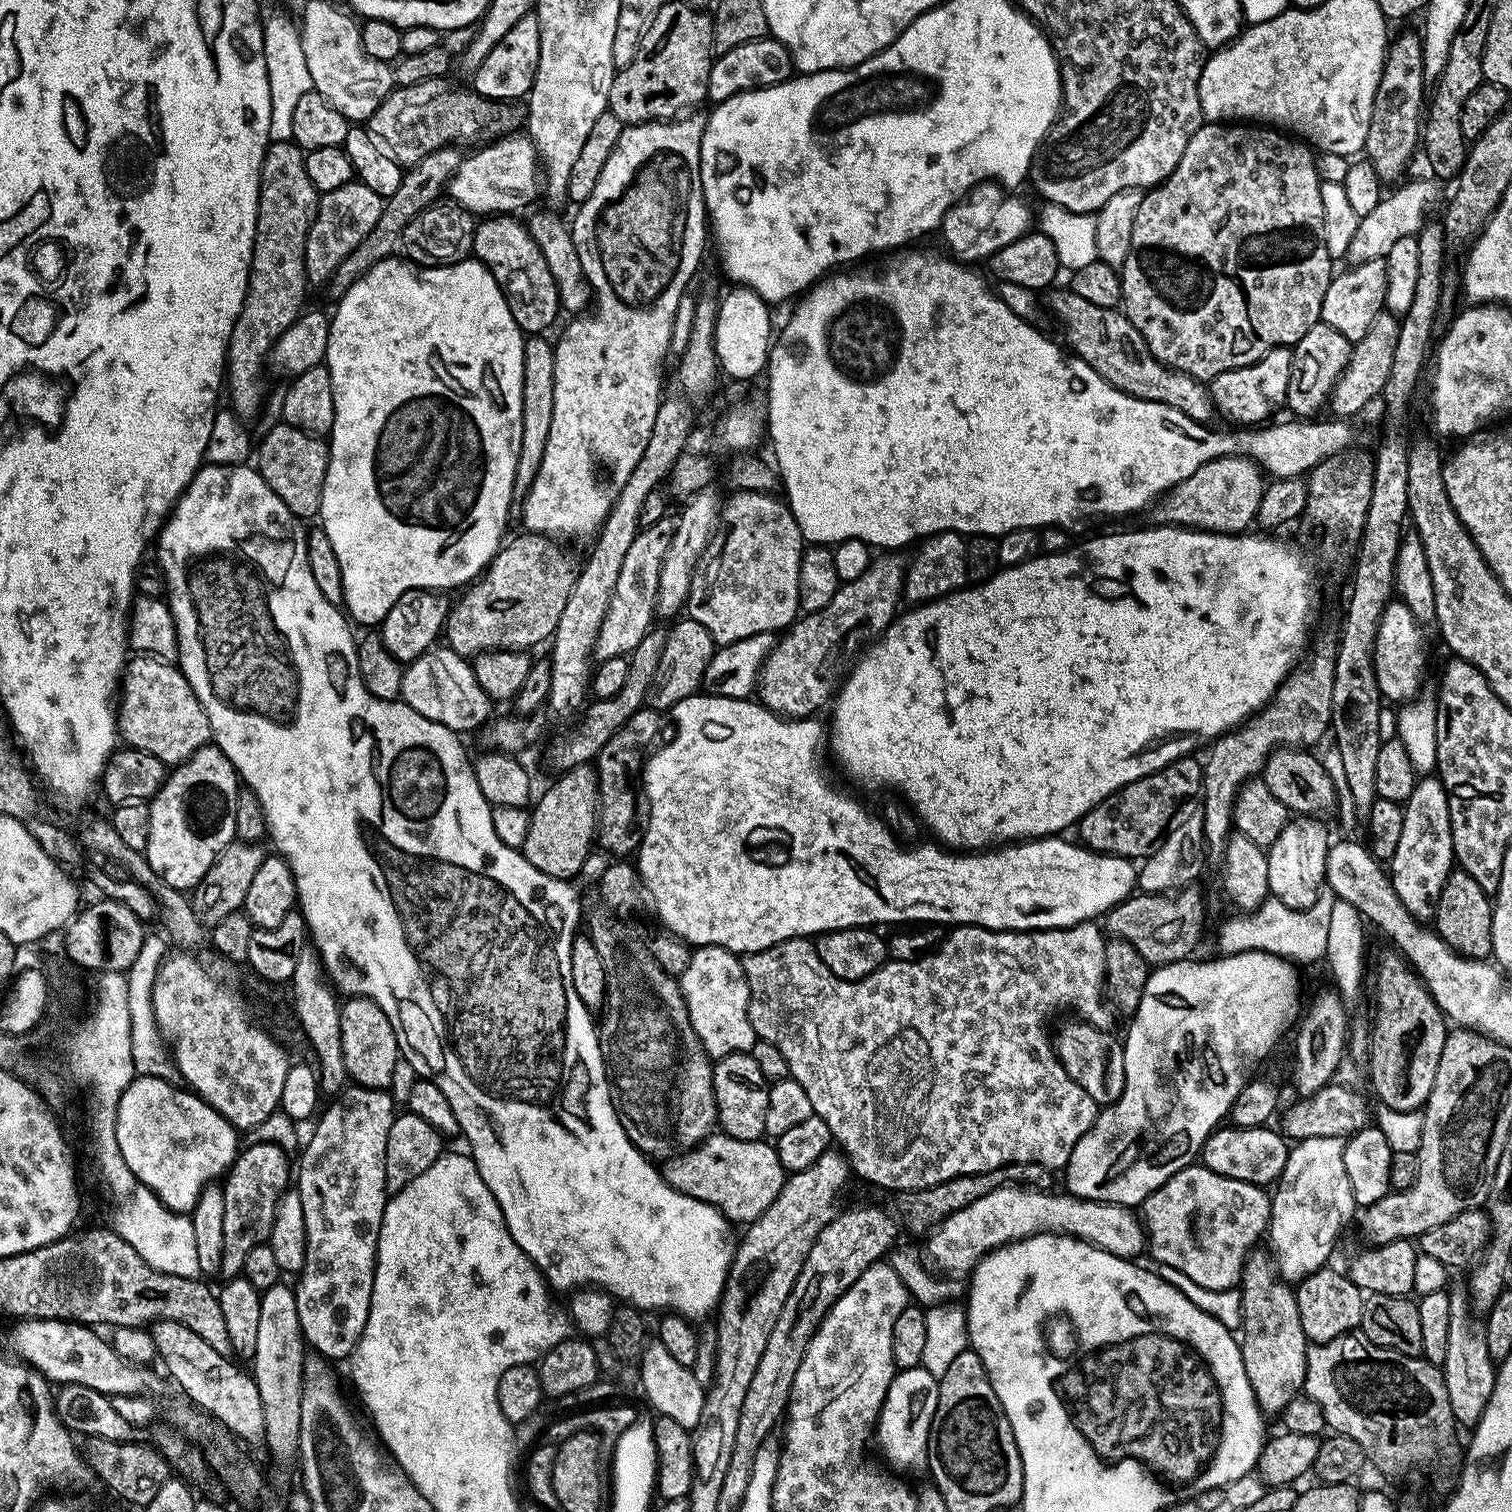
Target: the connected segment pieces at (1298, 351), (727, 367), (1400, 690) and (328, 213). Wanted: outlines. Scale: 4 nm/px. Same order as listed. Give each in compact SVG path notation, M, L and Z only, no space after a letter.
M1318 323L1310 326L1306 334L1292 348L1292 373L1290 374L1290 386L1286 408L1293 417L1312 418L1325 411L1329 403L1334 386L1338 378L1344 373L1344 367L1352 353L1353 341L1342 338L1338 330L1330 326Z
M743 286L729 287L725 296L719 297L720 309L716 319L716 356L720 360L719 371L736 380L748 380L765 371L768 363L768 353L774 343L774 328L772 332L772 316L768 313L769 301L763 300L754 290Z
M1392 598L1385 606L1377 626L1374 653L1377 684L1385 701L1411 702L1417 699L1421 691L1419 688L1424 680L1424 655L1428 652L1428 644L1420 628L1423 628L1421 621L1414 618L1403 600Z
M353 182L338 186L338 190L323 193L316 211L310 234L306 234L306 254L304 255L304 274L309 285L327 285L333 274L342 266L342 258L350 254L374 230L378 214L382 214L385 197L374 194L370 186Z

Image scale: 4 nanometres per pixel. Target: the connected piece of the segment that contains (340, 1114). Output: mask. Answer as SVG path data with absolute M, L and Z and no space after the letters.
M353 1084L345 1087L344 1091L329 1103L333 1104L329 1106L328 1113L324 1117L321 1115L315 1121L316 1129L313 1130L312 1137L309 1138L308 1145L305 1146L304 1153L300 1156L300 1177L297 1180L295 1177L294 1180L294 1191L300 1195L302 1214L304 1215L304 1264L298 1273L300 1281L294 1284L298 1302L298 1322L307 1347L329 1362L347 1361L351 1357L353 1350L362 1338L362 1330L366 1330L366 1318L370 1314L370 1298L376 1273L376 1243L382 1226L384 1207L388 1205L390 1199L390 1194L386 1191L386 1138L390 1134L390 1126L397 1117L397 1113L392 1112L392 1094L391 1091L382 1088L368 1088Z

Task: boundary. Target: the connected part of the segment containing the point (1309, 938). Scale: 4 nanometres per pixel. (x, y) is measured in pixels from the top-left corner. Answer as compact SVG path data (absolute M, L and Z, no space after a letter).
M1327 886L1321 888L1317 901L1308 909L1291 909L1273 898L1263 900L1253 912L1236 914L1233 920L1226 921L1216 936L1216 944L1226 956L1239 952L1269 952L1300 966L1312 964L1315 960L1323 961L1330 935L1330 910L1334 910L1335 901L1332 889Z

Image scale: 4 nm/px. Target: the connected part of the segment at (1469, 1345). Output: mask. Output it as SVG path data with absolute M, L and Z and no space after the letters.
M1463 1287L1451 1289L1450 1298L1450 1338L1446 1346L1446 1358L1442 1365L1446 1390L1452 1407L1452 1417L1461 1429L1471 1430L1482 1418L1486 1402L1496 1381L1493 1353L1486 1350L1486 1330L1483 1319L1477 1318L1468 1302L1467 1291Z

